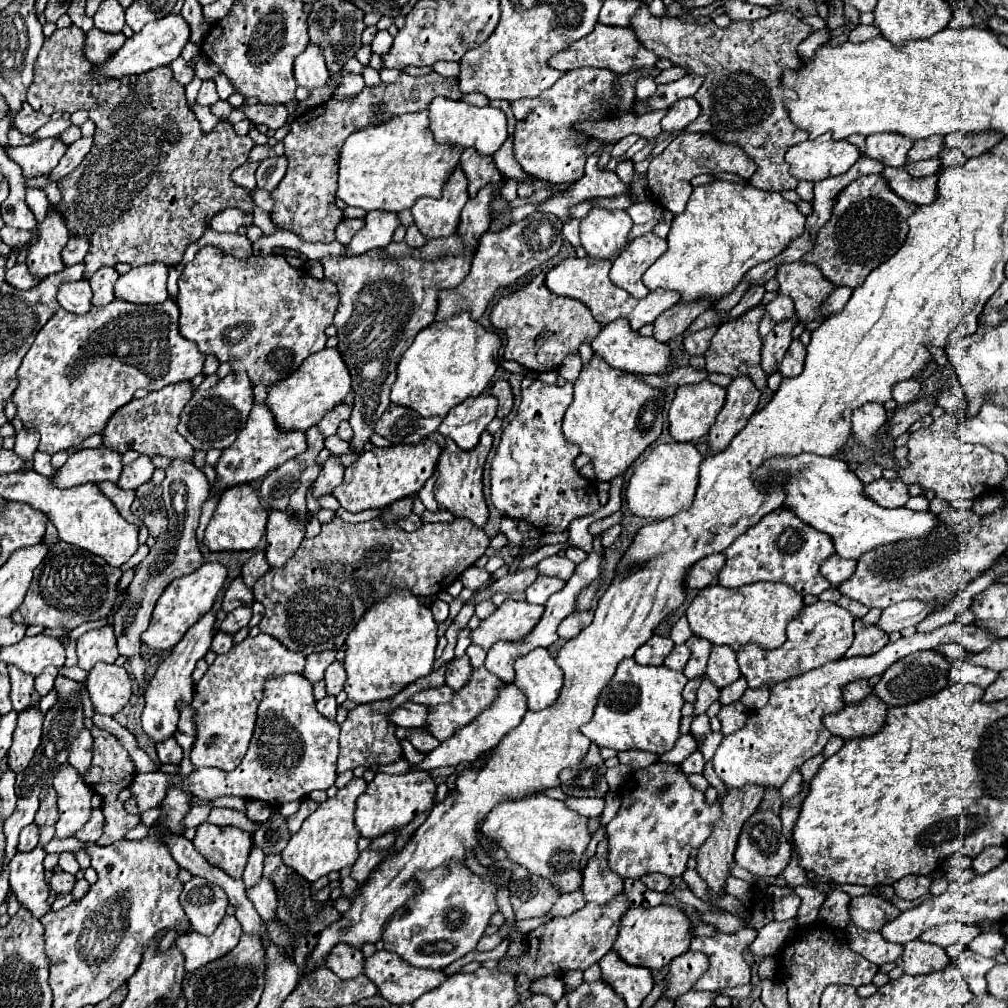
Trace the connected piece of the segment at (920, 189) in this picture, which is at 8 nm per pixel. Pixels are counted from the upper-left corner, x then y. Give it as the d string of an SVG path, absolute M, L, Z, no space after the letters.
M884 167L880 175L888 181L888 187L894 189L896 195L908 203L930 205L936 199L936 181L938 181L936 175L926 179L914 179L904 169L896 167Z

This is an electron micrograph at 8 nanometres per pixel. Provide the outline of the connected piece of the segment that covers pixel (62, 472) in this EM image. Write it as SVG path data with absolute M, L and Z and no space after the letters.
M100 445L96 449L80 449L74 451L68 459L68 463L58 469L58 475L52 479L56 485L74 487L82 483L100 483L100 481L112 481L116 483L116 477L122 473L122 455L106 445Z

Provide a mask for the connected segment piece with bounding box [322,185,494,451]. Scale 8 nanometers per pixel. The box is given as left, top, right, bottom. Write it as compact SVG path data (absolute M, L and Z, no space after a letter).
M488 185L488 189L480 189L480 193L470 199L460 215L460 225L456 229L456 235L464 243L464 253L456 255L446 255L438 259L402 259L402 257L388 257L388 253L364 253L360 257L334 257L326 255L322 257L322 267L324 275L328 281L332 281L338 287L340 293L340 305L336 307L334 315L334 325L338 329L338 351L350 371L352 377L352 389L354 389L354 411L350 417L350 425L354 429L354 439L350 443L352 449L360 451L366 443L368 437L372 435L372 425L380 419L384 409L390 405L390 387L396 381L396 367L398 359L404 355L404 351L412 345L412 339L416 333L424 327L428 327L434 321L434 311L436 311L436 293L442 289L452 289L454 285L460 285L464 277L470 273L472 257L474 251L480 243L480 237L488 231L490 221L488 221L488 205L492 199L494 185Z

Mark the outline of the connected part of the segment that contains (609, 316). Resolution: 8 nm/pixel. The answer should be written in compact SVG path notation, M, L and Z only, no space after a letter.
M574 257L574 259L564 259L562 263L558 263L548 275L546 275L546 285L552 293L558 295L566 295L572 299L582 301L590 313L594 315L594 319L602 325L608 325L616 319L628 319L630 327L634 331L638 331L642 325L654 323L656 317L660 313L664 313L668 307L676 305L680 301L680 295L674 291L664 291L664 289L656 289L650 291L644 299L634 299L628 297L628 293L624 293L624 289L620 289L618 285L614 285L608 277L610 273L610 261L608 259L594 259L594 257Z

